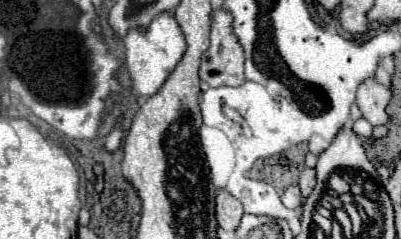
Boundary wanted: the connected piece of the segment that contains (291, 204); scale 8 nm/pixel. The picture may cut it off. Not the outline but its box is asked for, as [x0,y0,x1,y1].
[281,186,303,210]

